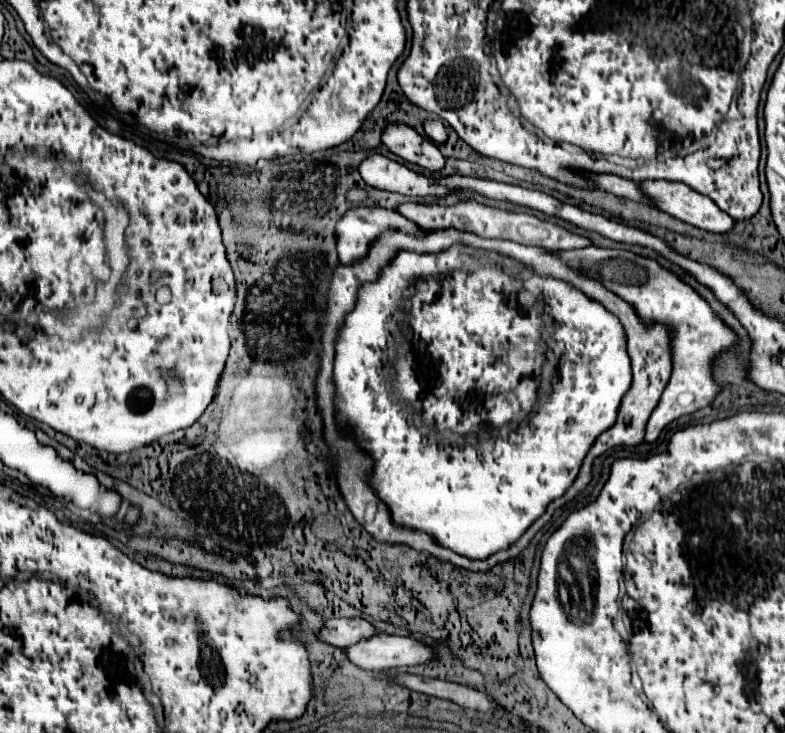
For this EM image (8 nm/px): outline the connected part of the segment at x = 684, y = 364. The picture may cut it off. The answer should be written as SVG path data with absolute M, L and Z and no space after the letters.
M599 246L573 248L573 250L553 250L567 266L577 272L583 272L589 278L601 280L601 284L619 294L625 302L633 306L643 324L665 324L671 332L671 358L673 370L671 380L659 398L655 412L651 412L645 428L645 440L655 442L661 430L677 420L679 416L693 414L699 408L705 408L719 394L719 386L711 376L711 358L719 350L733 348L737 336L713 314L709 304L685 282L681 282L673 272L665 270L651 258L637 256L629 250L607 250Z

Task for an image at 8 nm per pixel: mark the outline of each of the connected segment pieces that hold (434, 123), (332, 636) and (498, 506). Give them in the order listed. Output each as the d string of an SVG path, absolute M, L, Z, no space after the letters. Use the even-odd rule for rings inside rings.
M431 120L431 122L425 122L425 134L437 142L437 144L445 144L447 142L447 130L445 126L439 122L439 120Z
M329 618L319 636L321 640L335 644L337 648L347 648L349 644L369 640L371 636L377 634L379 634L377 628L365 618Z
M451 248L451 250L447 250L447 252L443 252L443 254L417 254L417 252L399 252L397 254L397 258L393 258L393 262L387 266L387 268L383 268L381 270L381 278L377 280L377 282L369 282L369 284L363 284L363 288L359 290L359 302L357 302L357 306L355 306L355 310L347 316L347 322L349 322L349 328L343 328L341 330L341 334L339 334L339 338L337 338L337 346L335 346L335 386L337 386L337 410L339 410L339 420L343 422L343 424L349 424L351 422L351 426L357 430L357 436L359 436L359 440L361 440L361 446L373 456L373 460L375 460L375 468L373 468L373 486L375 486L375 490L377 490L377 494L383 498L383 502L389 506L389 510L391 510L391 514L393 514L393 520L397 522L397 524L405 524L405 526L411 526L411 528L419 528L419 530L423 530L423 532L427 532L427 534L431 534L441 546L447 546L447 548L451 548L451 550L455 550L455 552L459 552L459 554L463 554L463 556L469 556L469 558L487 558L487 556L491 556L491 554L495 554L497 550L503 550L503 548L507 548L511 542L515 542L529 526L531 526L531 522L533 520L537 520L543 512L545 512L545 508L547 508L547 504L551 502L551 500L555 500L555 498L559 498L559 496L563 496L565 494L565 490L573 484L573 480L577 478L577 474L579 474L579 468L581 468L581 462L583 462L583 456L589 452L589 448L591 448L591 444L595 442L595 438L603 432L603 430L607 430L607 428L611 428L613 426L613 422L615 422L615 418L617 418L617 408L619 408L619 402L621 402L621 398L623 398L623 394L629 390L629 386L631 386L631 364L629 364L629 356L627 356L627 350L625 350L625 334L623 334L623 328L621 328L621 324L619 324L619 320L611 314L611 312L607 312L599 302L595 302L595 300L589 300L587 296L583 296L583 292L579 292L577 288L573 288L573 286L569 286L567 282L561 282L561 280L553 280L553 278L537 278L535 276L535 284L531 284L531 288L535 288L535 292L539 292L539 296L535 296L535 294L531 294L531 292L521 292L521 294L513 294L513 296L509 296L507 292L505 292L505 288L503 288L503 284L505 284L505 274L503 274L503 270L501 268L497 268L497 266L493 266L493 264L483 264L481 266L481 270L479 272L475 272L475 268L479 268L479 264L481 262L473 262L473 252L471 250L465 250L465 248ZM455 268L471 268L471 272L475 272L475 274L467 274L467 276L459 276L459 274L453 274L455 272ZM428 275L437 275L431 276L431 278L423 278L423 280L419 280L417 284L415 284L415 296L413 296L413 300L409 302L409 324L411 324L411 328L405 324L405 328L403 328L403 334L409 334L411 338L409 338L409 344L405 346L405 348L401 348L401 352L399 352L399 358L393 362L393 372L395 372L395 378L393 378L393 388L397 390L397 400L401 400L401 402L413 402L419 410L425 410L427 414L429 414L429 418L427 418L427 422L431 422L431 424L435 424L435 432L427 432L427 434L423 434L421 428L417 426L413 421L413 413L412 411L408 411L405 404L401 404L396 400L392 400L392 395L389 389L389 368L387 368L388 358L389 358L389 350L396 344L397 334L400 333L400 329L402 326L402 322L405 318L404 304L405 300L409 298L411 294L411 287L414 283L414 279L419 277L428 276ZM539 302L539 308L543 308L541 310L541 314L545 314L545 318L547 318L547 336L545 336L545 326L543 326L543 320L541 320L541 314L537 314L537 310L533 310L531 306L533 304L537 304ZM545 348L549 348L549 350L553 350L553 354L555 354L555 358L559 360L559 384L555 384L555 388L551 388L551 396L547 396L547 400L545 402L541 402L539 404L539 400L537 400L537 384L535 384L535 380L533 380L533 374L541 368L541 360L543 360L543 352L545 352ZM427 400L433 400L433 406L427 406L427 408L423 408L423 402L427 402ZM525 404L529 404L531 406L531 412L537 412L539 410L539 416L531 416L531 412L529 414L525 414L523 416L523 406ZM483 422L489 422L491 424L491 428L495 430L495 428L499 428L499 426L509 426L509 428L513 428L515 424L515 428L507 434L507 436L493 436L493 434L489 434L489 436L483 436L481 434L481 424Z

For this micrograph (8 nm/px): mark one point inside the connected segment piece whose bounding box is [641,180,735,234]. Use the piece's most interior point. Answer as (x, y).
(679, 200)

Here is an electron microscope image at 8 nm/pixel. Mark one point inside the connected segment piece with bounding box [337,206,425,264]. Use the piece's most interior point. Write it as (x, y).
(360, 227)

